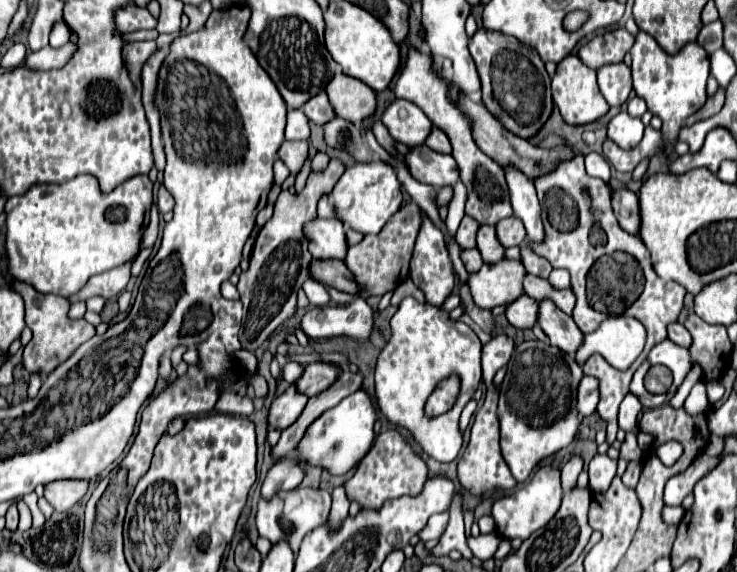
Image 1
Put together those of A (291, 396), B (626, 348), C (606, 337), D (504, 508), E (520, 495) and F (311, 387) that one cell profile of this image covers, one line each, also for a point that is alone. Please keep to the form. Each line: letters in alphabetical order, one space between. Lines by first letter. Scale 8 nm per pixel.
A
B C
D E
F

